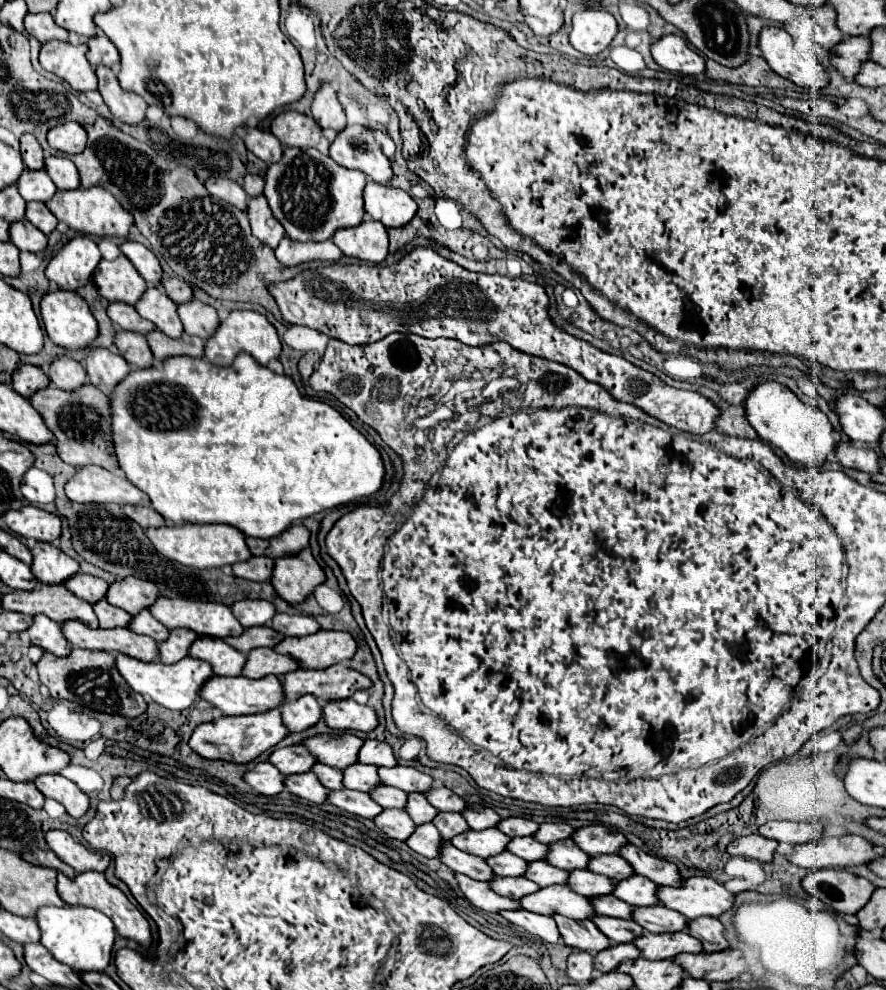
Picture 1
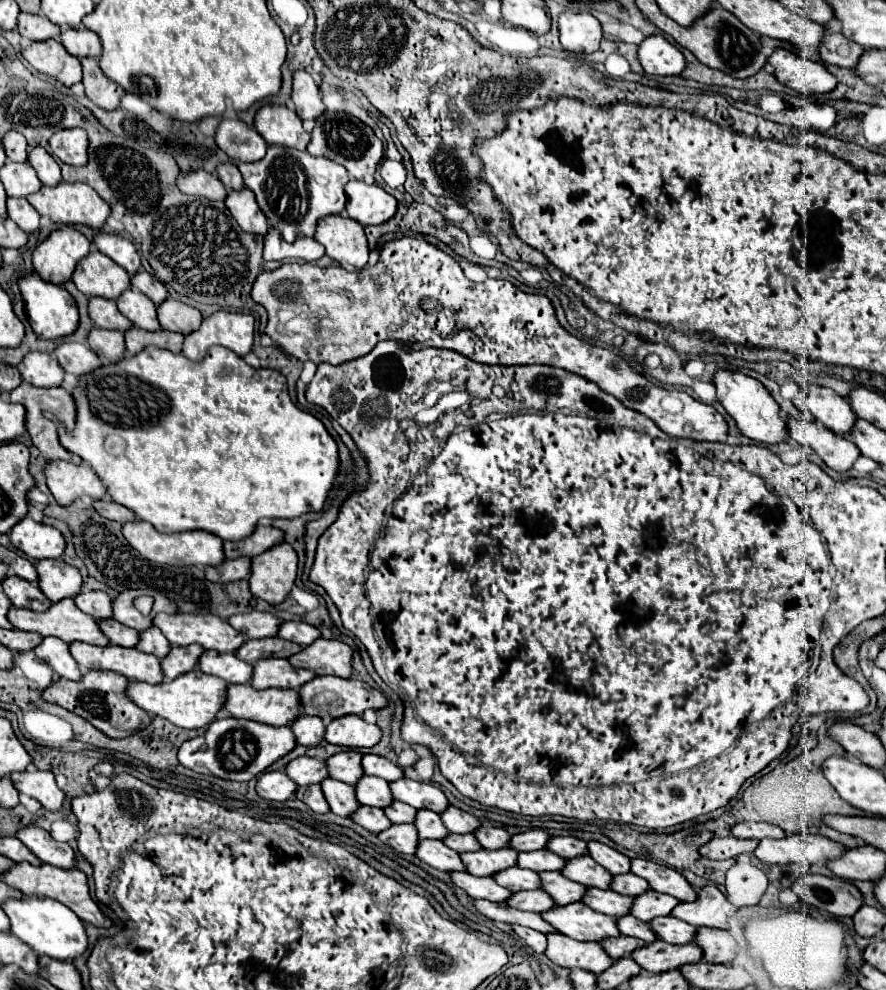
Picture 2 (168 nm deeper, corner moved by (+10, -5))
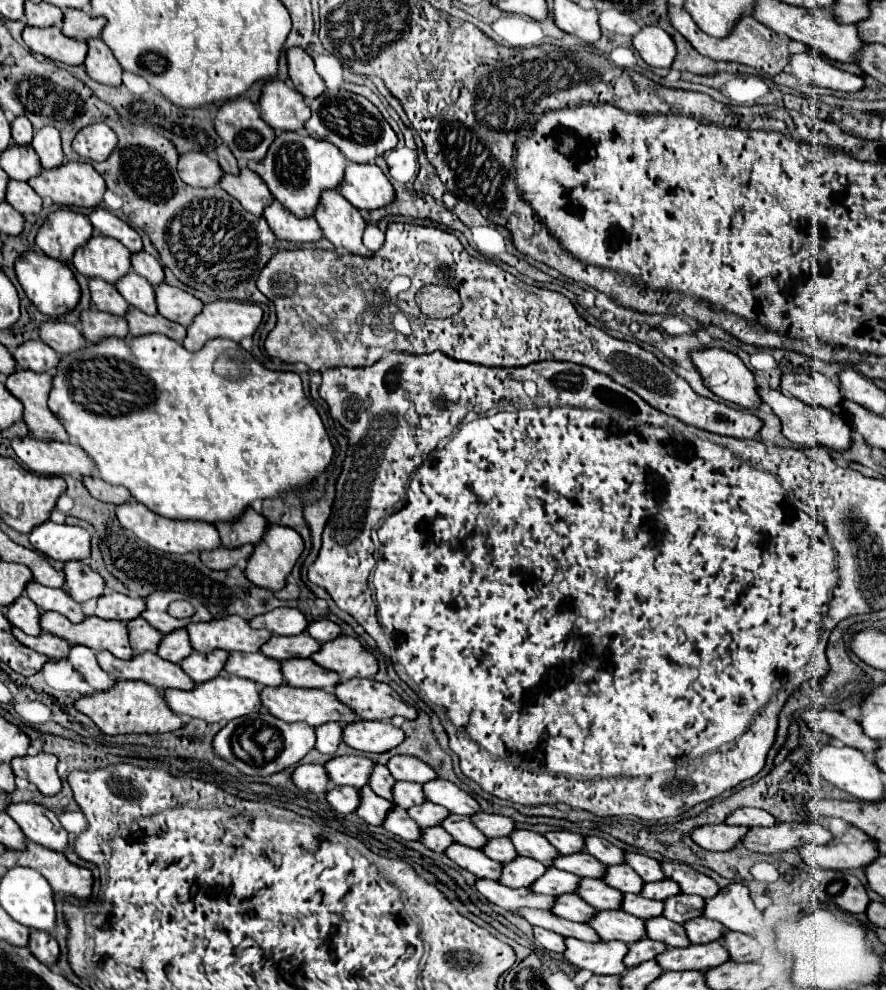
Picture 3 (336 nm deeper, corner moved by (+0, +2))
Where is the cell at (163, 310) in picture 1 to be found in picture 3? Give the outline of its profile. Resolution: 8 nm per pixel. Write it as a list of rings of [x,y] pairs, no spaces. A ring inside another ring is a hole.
[[[129,272],[127,276],[123,276],[115,288],[119,290],[119,294],[135,308],[139,308],[141,312],[149,314],[149,316],[155,316],[157,314],[157,304],[155,304],[155,290],[153,286],[137,276],[135,272]]]

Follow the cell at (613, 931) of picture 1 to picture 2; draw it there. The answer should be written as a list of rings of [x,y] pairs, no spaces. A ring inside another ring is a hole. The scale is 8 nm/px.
[[[621,935],[621,937],[611,937],[611,939],[605,939],[601,941],[603,949],[611,955],[611,959],[623,959],[623,957],[629,957],[637,947],[645,947],[647,943],[643,943],[641,939],[635,939],[635,937],[627,937],[627,935]]]

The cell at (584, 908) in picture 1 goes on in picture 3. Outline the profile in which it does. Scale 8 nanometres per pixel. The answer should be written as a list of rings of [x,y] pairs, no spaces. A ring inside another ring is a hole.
[[[599,910],[587,924],[599,934],[601,940],[621,940],[631,944],[633,940],[641,940],[641,936],[645,936],[643,920],[623,910]]]

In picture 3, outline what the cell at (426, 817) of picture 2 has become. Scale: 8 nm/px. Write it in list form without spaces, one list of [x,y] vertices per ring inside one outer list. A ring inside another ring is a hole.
[[[449,814],[443,822],[441,828],[445,828],[445,832],[449,832],[453,836],[453,840],[457,840],[459,844],[471,846],[471,848],[481,848],[481,844],[485,844],[487,836],[481,834],[467,816],[457,816],[457,814]]]

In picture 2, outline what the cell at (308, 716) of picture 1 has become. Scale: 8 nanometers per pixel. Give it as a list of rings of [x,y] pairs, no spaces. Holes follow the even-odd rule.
[[[309,715],[295,719],[295,723],[291,723],[291,729],[297,737],[297,743],[303,747],[317,747],[325,735],[325,727],[323,727],[321,719],[309,717]]]

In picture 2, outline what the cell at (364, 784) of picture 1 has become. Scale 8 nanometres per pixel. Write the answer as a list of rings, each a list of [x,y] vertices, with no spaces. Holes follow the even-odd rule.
[[[363,775],[363,779],[359,779],[359,783],[355,785],[355,795],[357,795],[359,803],[369,805],[369,807],[383,809],[383,807],[389,807],[393,803],[389,783],[379,779],[379,777]]]

